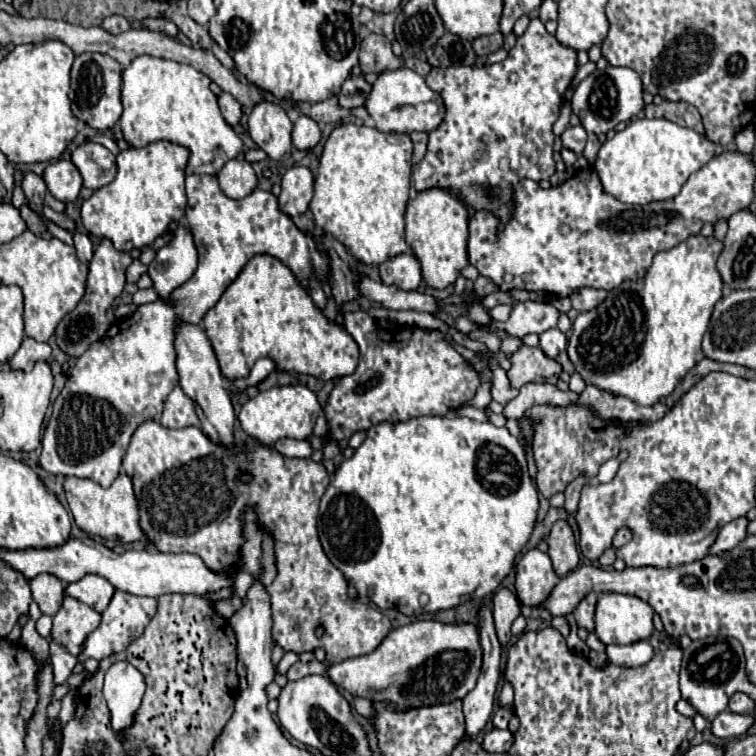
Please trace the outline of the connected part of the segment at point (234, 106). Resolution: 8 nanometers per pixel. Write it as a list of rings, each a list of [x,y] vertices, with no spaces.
[[[222,93],[218,97],[218,103],[220,103],[220,111],[222,111],[226,123],[230,127],[236,127],[240,123],[240,119],[242,119],[242,105],[238,103],[238,99],[232,99],[232,95]]]

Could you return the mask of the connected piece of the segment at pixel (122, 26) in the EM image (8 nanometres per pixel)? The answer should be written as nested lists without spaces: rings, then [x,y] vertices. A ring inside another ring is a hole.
[[[110,15],[102,21],[102,27],[108,31],[108,33],[122,33],[122,31],[128,31],[130,29],[130,23],[126,21],[126,17],[122,15]]]

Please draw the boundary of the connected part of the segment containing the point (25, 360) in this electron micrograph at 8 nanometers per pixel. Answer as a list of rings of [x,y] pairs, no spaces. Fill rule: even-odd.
[[[24,339],[20,349],[16,351],[16,355],[10,359],[10,365],[14,369],[22,369],[22,371],[30,371],[34,367],[36,361],[46,361],[52,353],[52,347],[48,343],[40,343],[36,339]]]

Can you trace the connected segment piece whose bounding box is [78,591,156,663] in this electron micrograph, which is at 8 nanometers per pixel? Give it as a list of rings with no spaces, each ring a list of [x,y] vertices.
[[[116,591],[112,601],[110,601],[110,605],[108,605],[108,609],[102,613],[100,627],[86,637],[86,641],[82,645],[82,653],[78,655],[78,663],[84,663],[90,657],[100,661],[100,659],[104,659],[104,657],[108,657],[112,653],[124,651],[134,639],[138,639],[144,633],[146,625],[154,617],[154,613],[156,613],[156,599],[138,597],[138,595],[128,595],[124,591]]]

